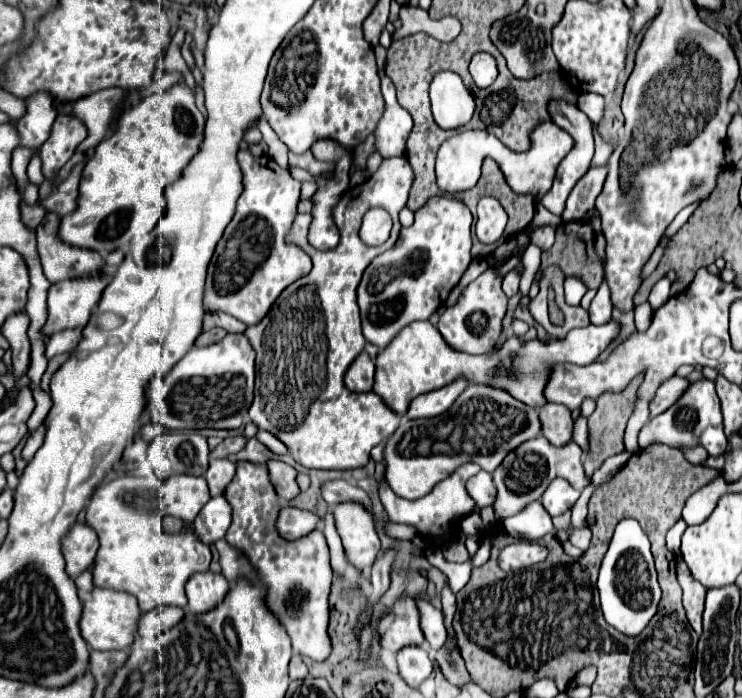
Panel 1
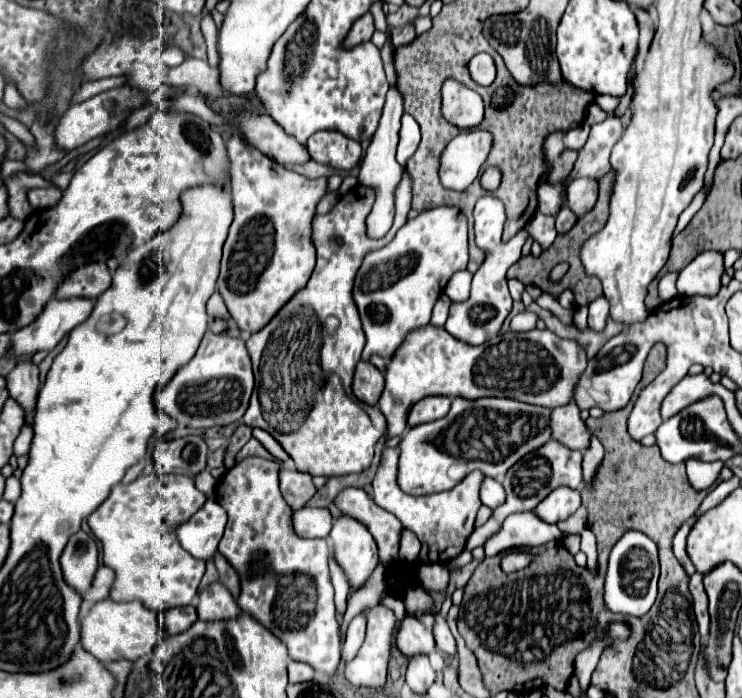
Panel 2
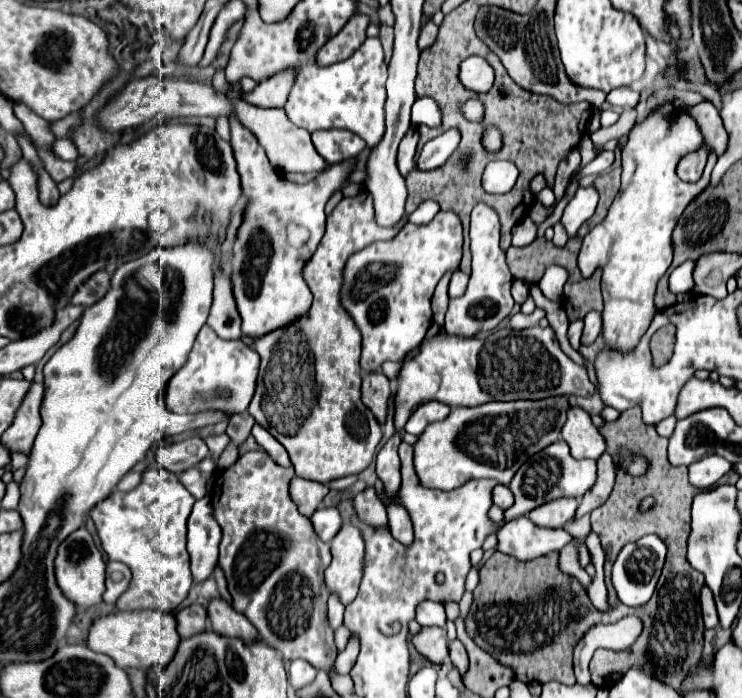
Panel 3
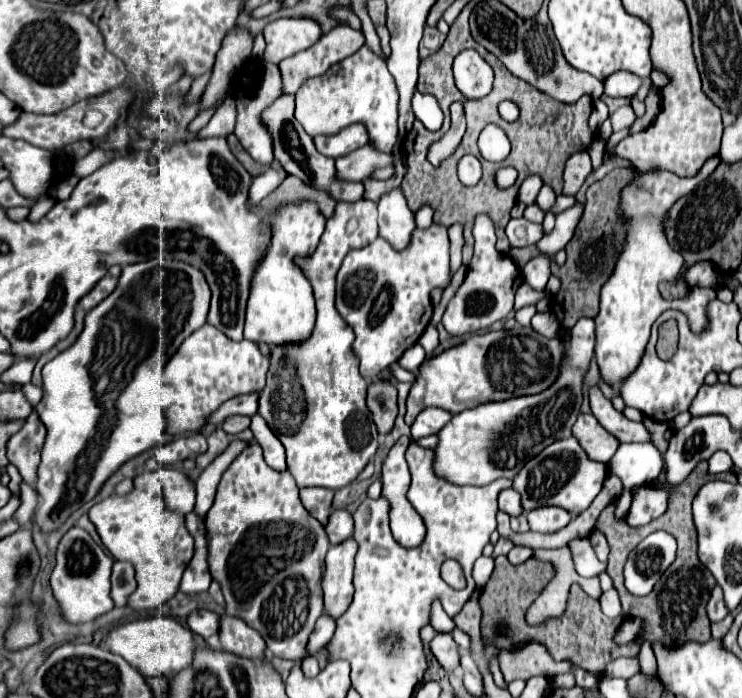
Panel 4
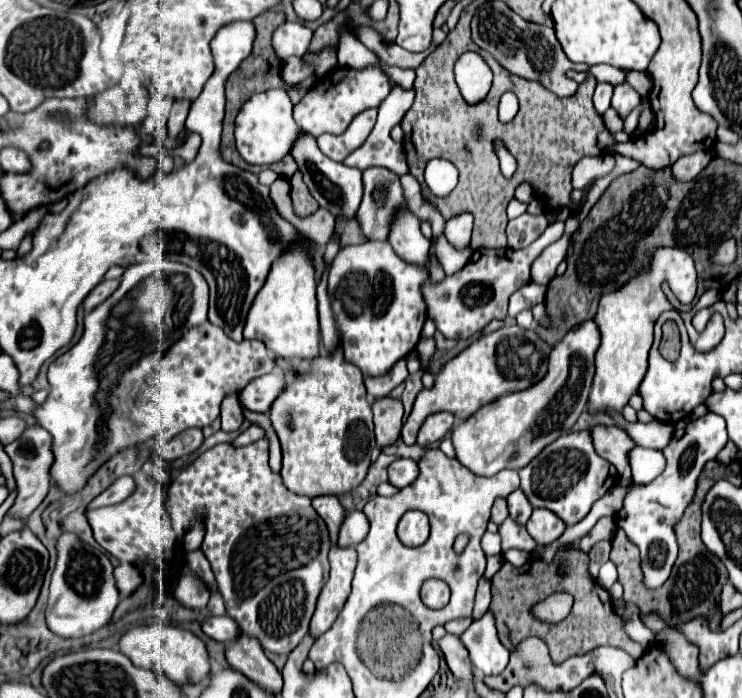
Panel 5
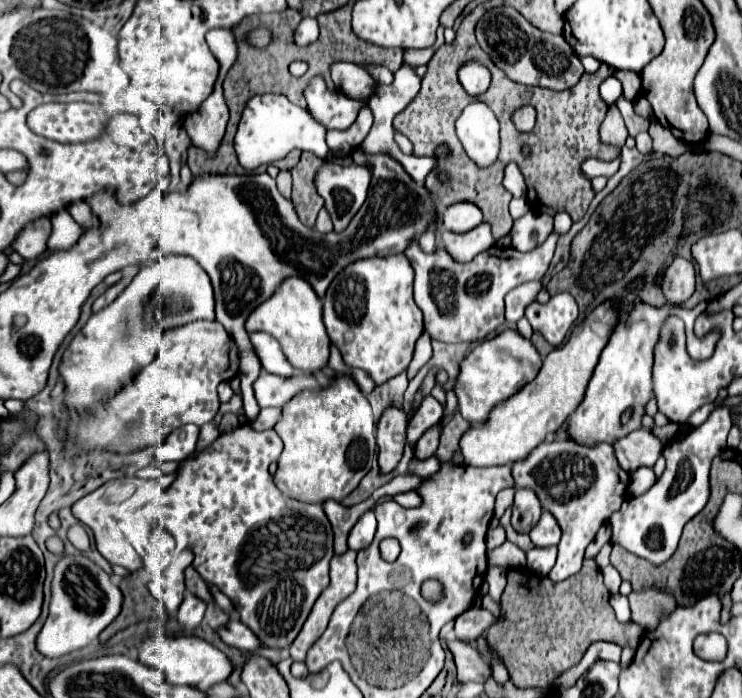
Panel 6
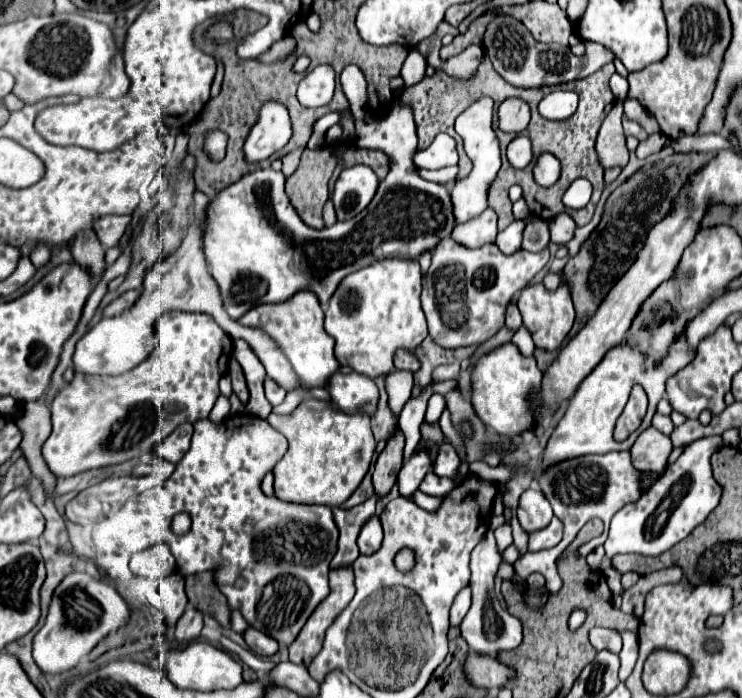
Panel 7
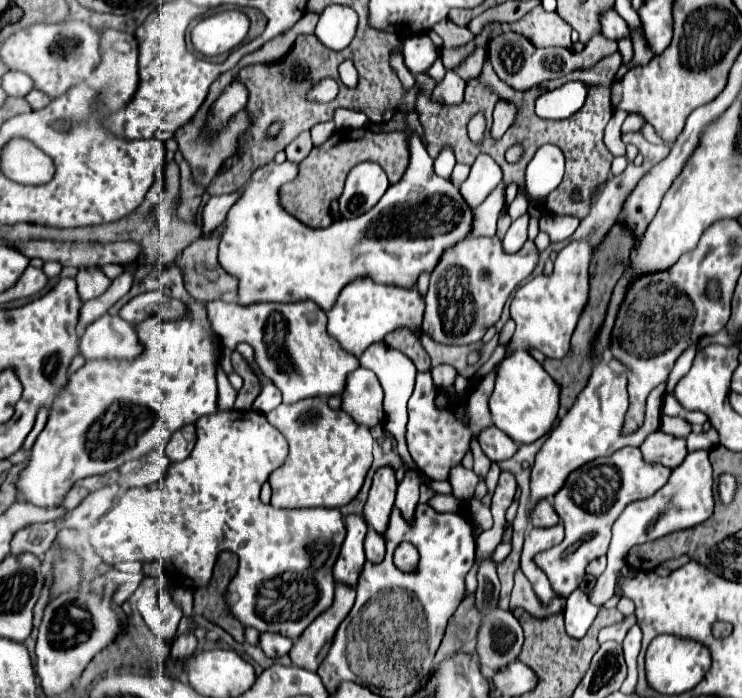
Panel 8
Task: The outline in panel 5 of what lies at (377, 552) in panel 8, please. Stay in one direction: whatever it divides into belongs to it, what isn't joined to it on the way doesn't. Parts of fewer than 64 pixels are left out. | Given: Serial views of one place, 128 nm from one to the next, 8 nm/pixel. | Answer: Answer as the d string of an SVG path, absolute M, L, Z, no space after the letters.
M354 510L354 512L348 512L344 516L344 522L340 526L340 532L338 532L338 546L356 546L360 544L360 540L368 534L368 518Z

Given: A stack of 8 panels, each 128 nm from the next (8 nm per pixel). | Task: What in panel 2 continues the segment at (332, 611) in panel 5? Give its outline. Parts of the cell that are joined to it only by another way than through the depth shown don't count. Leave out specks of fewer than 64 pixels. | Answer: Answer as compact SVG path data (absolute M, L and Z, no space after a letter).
M342 514L334 520L330 542L334 558L344 568L350 586L362 586L380 562L376 540L368 528L360 520Z

